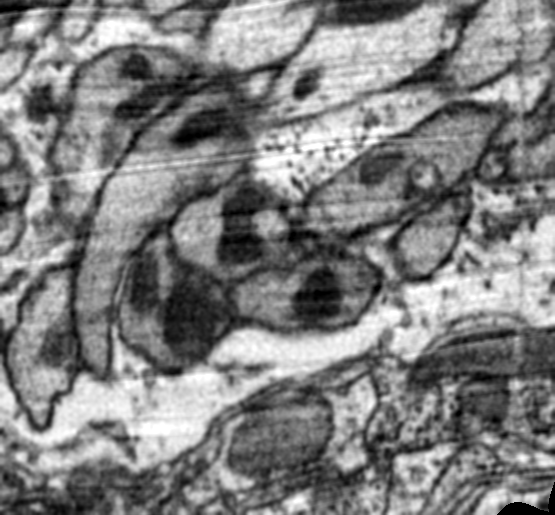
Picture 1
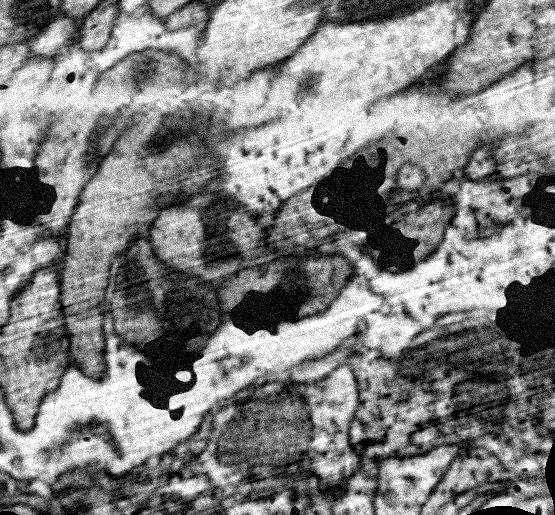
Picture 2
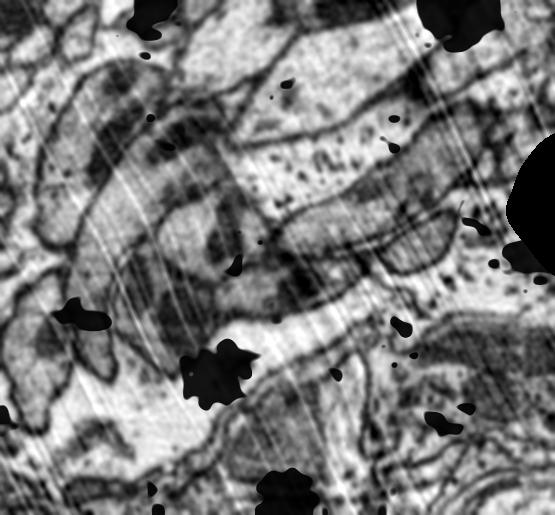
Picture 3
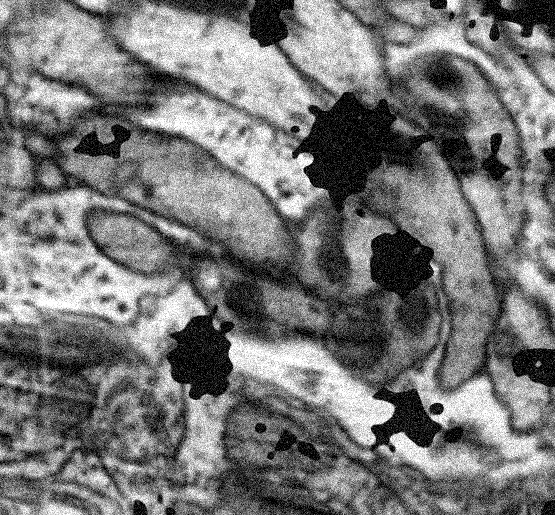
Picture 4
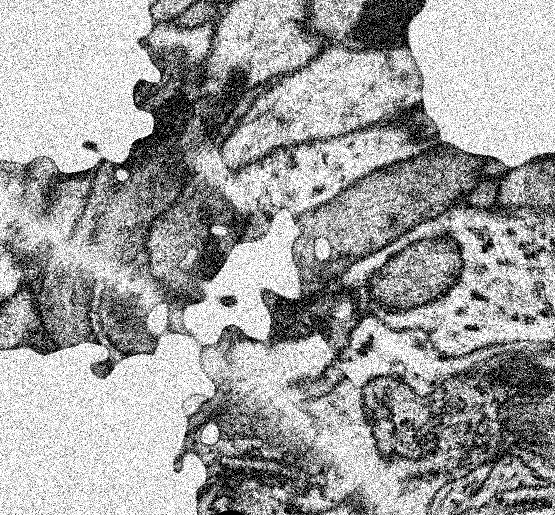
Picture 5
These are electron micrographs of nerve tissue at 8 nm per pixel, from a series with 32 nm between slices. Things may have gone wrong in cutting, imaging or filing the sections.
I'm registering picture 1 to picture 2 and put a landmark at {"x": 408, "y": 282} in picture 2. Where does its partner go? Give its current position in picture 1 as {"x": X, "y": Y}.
{"x": 427, "y": 293}

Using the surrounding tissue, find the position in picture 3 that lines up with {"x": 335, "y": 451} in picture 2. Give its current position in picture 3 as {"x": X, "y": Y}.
{"x": 347, "y": 469}

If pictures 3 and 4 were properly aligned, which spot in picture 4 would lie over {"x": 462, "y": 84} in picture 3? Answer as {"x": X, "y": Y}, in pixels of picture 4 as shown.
{"x": 89, "y": 91}

